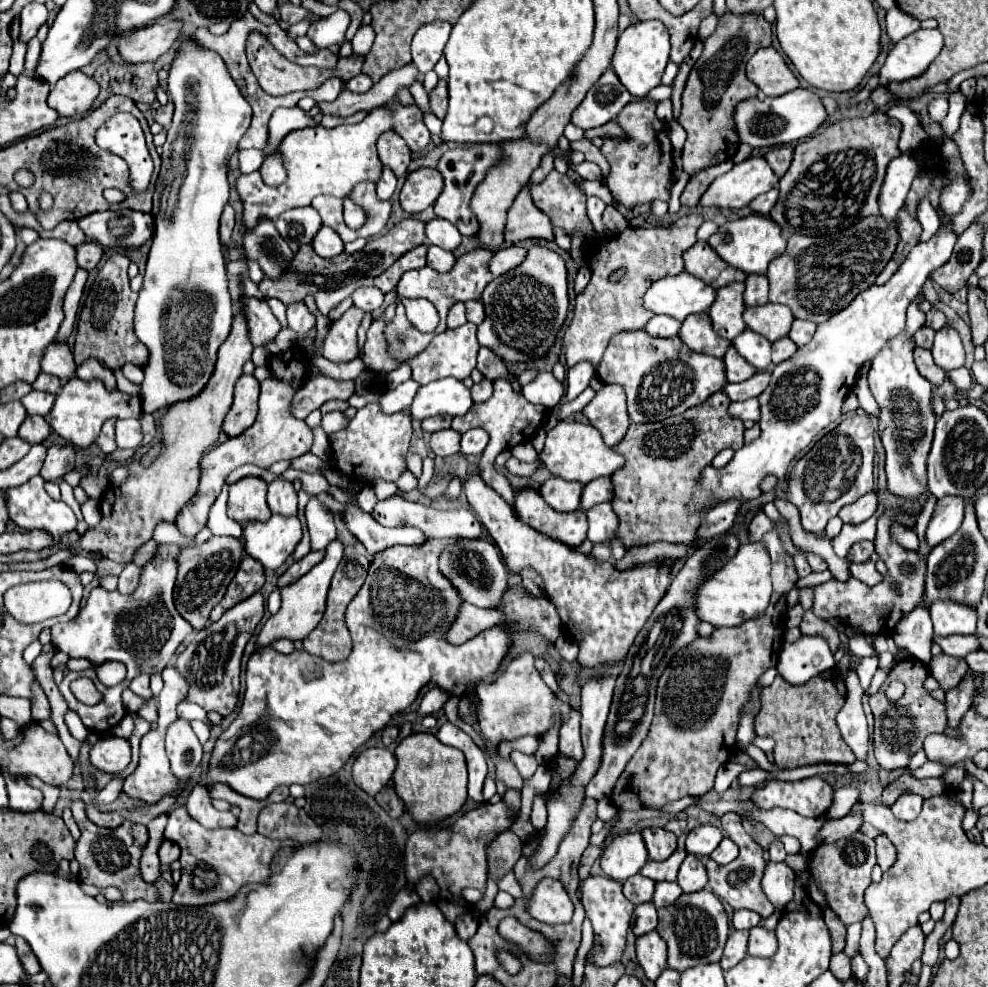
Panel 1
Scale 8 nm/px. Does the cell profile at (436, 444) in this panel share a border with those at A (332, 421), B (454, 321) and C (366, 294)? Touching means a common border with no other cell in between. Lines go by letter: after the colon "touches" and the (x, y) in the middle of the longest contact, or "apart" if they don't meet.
A: apart
B: apart
C: apart

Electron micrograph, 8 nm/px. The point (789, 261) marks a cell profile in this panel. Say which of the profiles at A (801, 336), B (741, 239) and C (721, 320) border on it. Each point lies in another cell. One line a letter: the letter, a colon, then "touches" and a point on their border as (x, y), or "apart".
A: touches (806, 319)
B: touches (778, 256)
C: apart

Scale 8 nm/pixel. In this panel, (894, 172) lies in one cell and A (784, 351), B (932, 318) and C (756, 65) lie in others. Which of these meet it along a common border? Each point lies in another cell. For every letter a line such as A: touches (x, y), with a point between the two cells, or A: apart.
A: apart
B: apart
C: apart

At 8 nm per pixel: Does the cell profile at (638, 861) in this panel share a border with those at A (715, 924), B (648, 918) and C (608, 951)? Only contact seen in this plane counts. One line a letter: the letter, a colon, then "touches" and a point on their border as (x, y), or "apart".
A: apart
B: apart
C: touches (612, 878)

